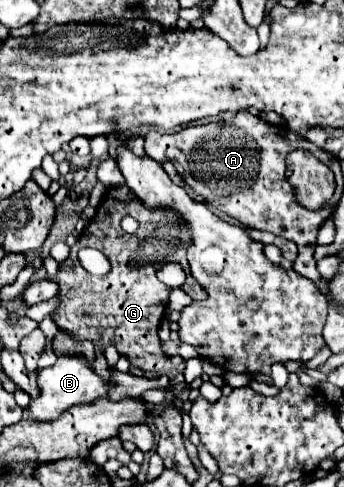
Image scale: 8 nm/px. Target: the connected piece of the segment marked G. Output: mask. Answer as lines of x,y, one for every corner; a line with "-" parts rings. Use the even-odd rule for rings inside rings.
118,186
108,192
106,200
98,206
96,216
90,220
90,224
84,228
78,242
72,246
70,258
60,264
58,274
52,278
60,286
58,290
60,304
54,310
52,318
54,318
54,324
60,330
68,332
76,342
88,340
94,346
98,346
100,352
104,352
104,348
114,344
118,354
126,356
134,368
158,374
162,372
166,364
164,352
162,350
158,352
158,346
160,346
158,326
164,318
170,288
156,278
158,268
154,266
154,262
150,260
138,262
138,258
144,258
144,242
154,242
160,238
164,240
176,238
178,244
188,242
186,238
188,228
180,222
180,218
176,218
176,214
168,214
168,212
154,214
156,216
154,220
152,220
152,214
148,214
144,216
144,224
142,224
142,208
144,206
140,204
140,200
134,198
126,186
-
124,216
132,216
140,222
140,228
136,234
132,236
124,234
124,230
120,228
120,222
-
84,246
100,250
110,260
112,268
104,278
94,278
80,266
76,254
78,254
78,248
84,248

